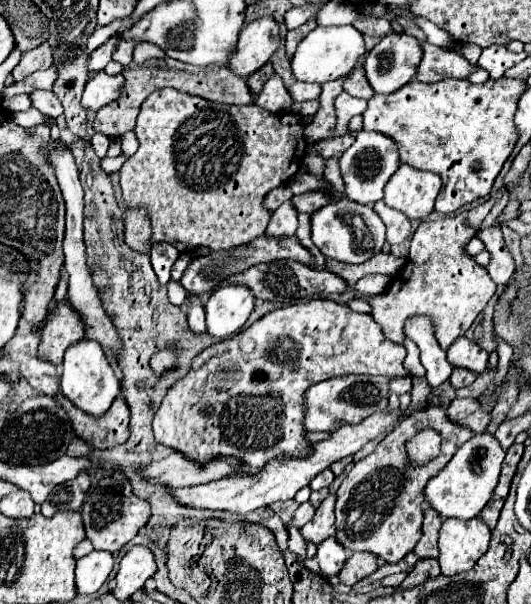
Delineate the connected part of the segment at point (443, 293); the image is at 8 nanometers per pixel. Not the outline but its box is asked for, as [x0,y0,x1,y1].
[367,186,507,348]

